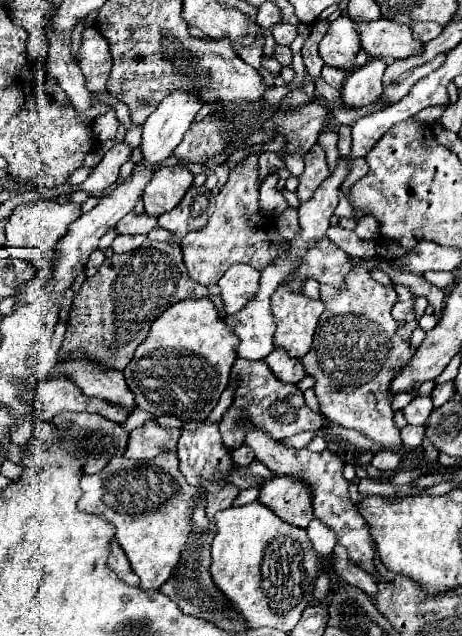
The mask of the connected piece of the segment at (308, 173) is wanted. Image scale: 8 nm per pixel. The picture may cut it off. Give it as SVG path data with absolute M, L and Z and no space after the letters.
M314 144L314 148L310 148L308 156L304 158L304 172L300 176L300 186L296 190L300 202L306 202L314 196L316 188L330 176L330 168L326 164L326 154L322 150L320 144Z

